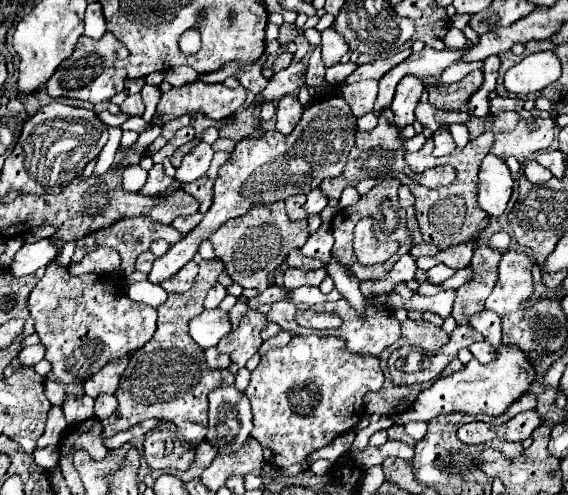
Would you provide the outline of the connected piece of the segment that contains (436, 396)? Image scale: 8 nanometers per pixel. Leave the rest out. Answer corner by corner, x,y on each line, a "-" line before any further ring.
482,310
468,320
468,324
496,348
494,360
490,364
480,364
478,360
470,360
462,370
458,370
450,376
438,378
428,390
422,390
416,396
416,400
410,404
408,410
394,416
394,424
406,426
408,422
430,422
432,418
436,418
440,414
450,414
450,412
462,412
462,414
470,414
470,416
486,414
486,416
496,418
496,416
502,416
512,402
516,402
518,398
522,398
528,392
528,388
534,380
534,374
536,374
534,366
526,360
526,356
520,348
502,346
502,333
496,318
498,316
494,312

